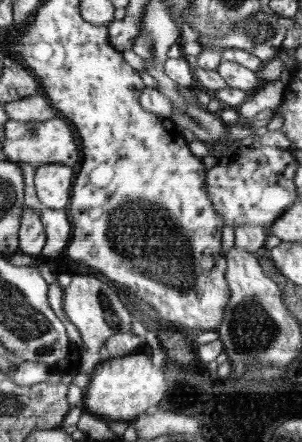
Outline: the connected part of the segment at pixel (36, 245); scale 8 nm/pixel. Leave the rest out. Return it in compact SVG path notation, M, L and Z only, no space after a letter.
M24 206L18 230L18 251L30 256L41 255L45 243L46 232L40 216Z

